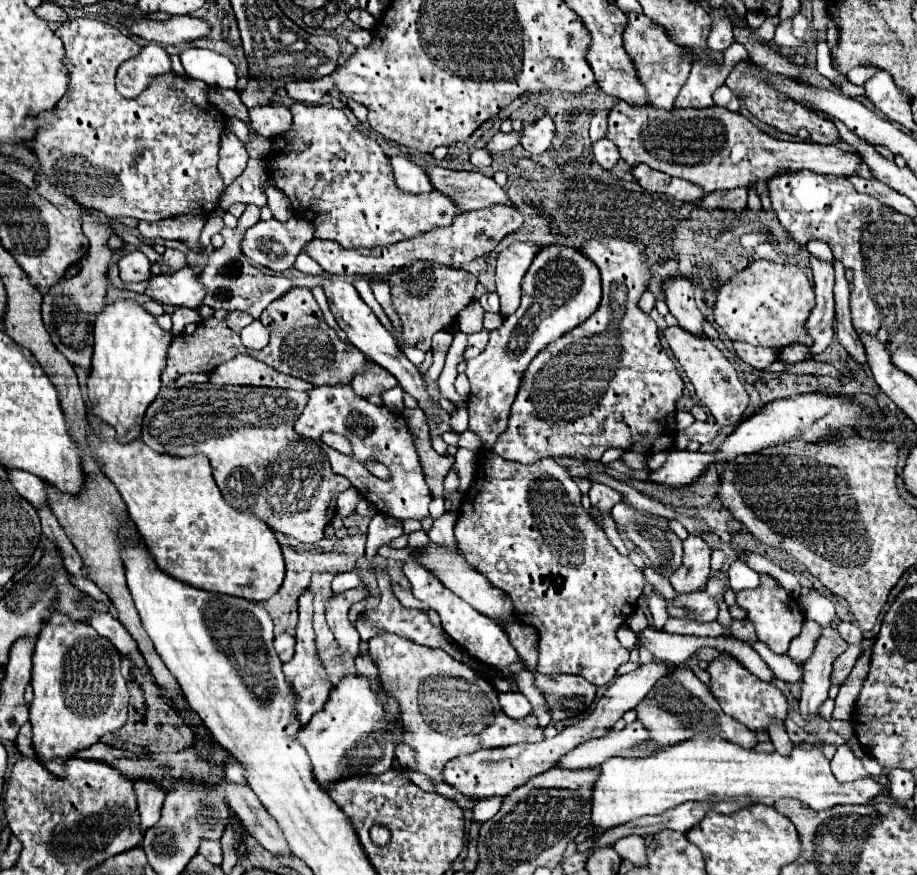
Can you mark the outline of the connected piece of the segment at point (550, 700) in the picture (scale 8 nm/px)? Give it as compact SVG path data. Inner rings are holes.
M534 671L532 675L536 681L536 687L540 687L546 697L546 703L552 711L552 721L578 717L594 701L596 687L588 683L584 677L576 677L576 675L550 677Z

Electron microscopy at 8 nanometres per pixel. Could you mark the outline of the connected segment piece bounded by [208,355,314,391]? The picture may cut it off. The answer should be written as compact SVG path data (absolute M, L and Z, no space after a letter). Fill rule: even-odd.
M236 355L234 359L216 367L216 371L212 371L208 377L210 377L210 383L220 387L250 385L250 387L280 387L280 389L292 389L292 391L310 391L314 387L312 383L306 383L292 375L284 375L250 355Z

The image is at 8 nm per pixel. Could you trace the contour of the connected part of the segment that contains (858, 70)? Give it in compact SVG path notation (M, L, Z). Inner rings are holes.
M858 66L851 69L846 77L856 85L863 85L874 73L878 73L878 71L880 71L878 67Z

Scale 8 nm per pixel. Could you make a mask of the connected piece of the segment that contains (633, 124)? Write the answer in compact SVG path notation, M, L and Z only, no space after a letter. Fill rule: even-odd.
M618 101L608 115L608 139L620 149L620 155L628 165L634 167L644 163L656 171L690 181L704 193L750 187L756 179L768 181L776 175L774 171L808 169L820 175L848 177L862 165L860 155L846 153L834 145L772 139L744 115L724 107L664 111L652 105L632 107Z

